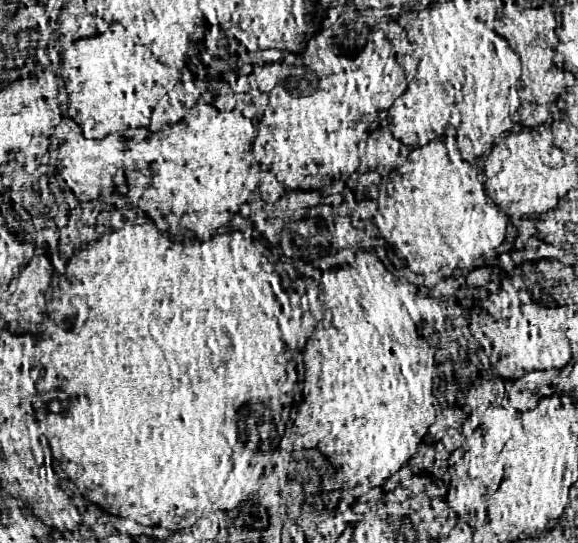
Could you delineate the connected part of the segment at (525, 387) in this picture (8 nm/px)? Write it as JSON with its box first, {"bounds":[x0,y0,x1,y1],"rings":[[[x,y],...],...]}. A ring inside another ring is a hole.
{"bounds":[505,371,559,411],"rings":[[[527,371],[519,379],[505,383],[505,399],[517,411],[531,409],[541,397],[555,395],[559,385],[559,371]]]}

